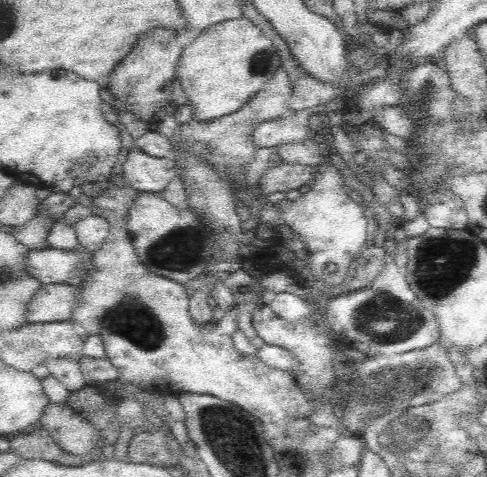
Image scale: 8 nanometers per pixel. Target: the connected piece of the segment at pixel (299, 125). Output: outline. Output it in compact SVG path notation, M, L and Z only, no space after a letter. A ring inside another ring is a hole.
M312 110L293 111L285 117L262 123L251 138L258 148L273 148L315 137L309 130Z

